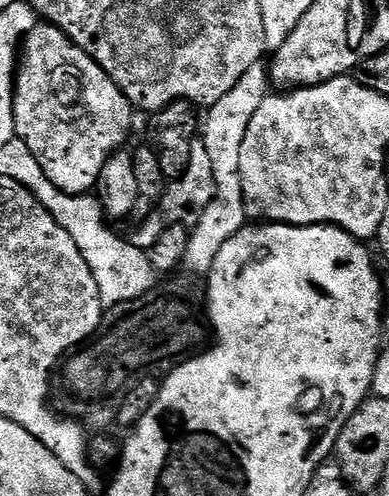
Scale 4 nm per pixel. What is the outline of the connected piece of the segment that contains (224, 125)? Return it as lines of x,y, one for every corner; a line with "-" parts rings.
260,63
249,67
245,75
216,105
206,110
207,126
202,126
201,140
209,151
209,159
213,159
213,175
215,176
215,188
217,190
217,201
224,209
216,215
215,221
219,224
220,238
226,239
234,235
241,227
240,222
235,222
245,209
243,199
243,188
241,187
241,143
245,143
245,131
249,131
249,119
257,115
257,107
269,95
269,69
266,64

